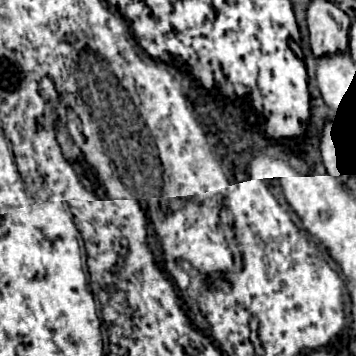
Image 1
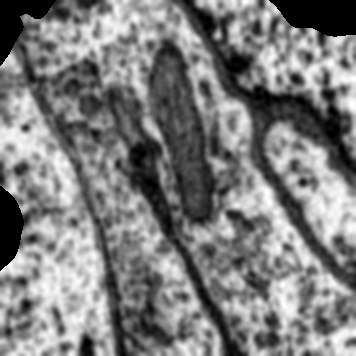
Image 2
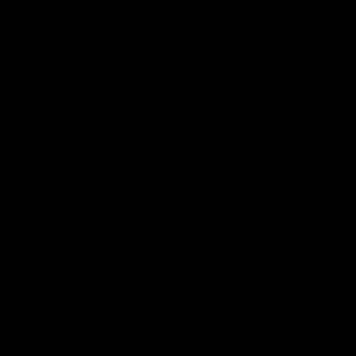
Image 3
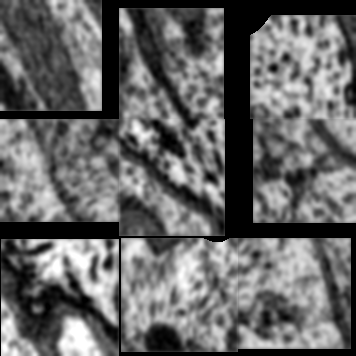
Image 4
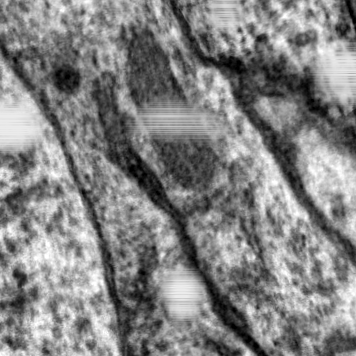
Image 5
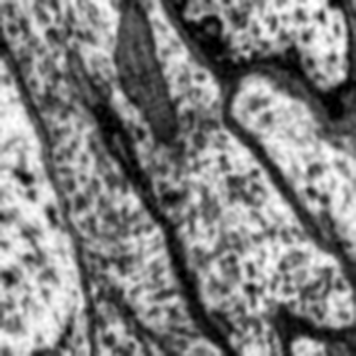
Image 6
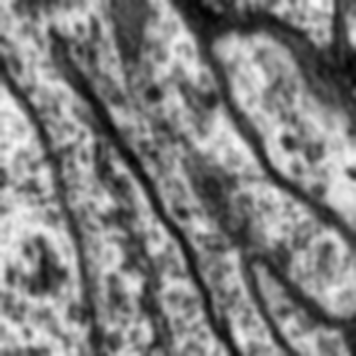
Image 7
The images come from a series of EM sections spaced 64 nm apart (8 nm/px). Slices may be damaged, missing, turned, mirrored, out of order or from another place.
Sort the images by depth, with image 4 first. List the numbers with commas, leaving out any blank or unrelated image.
4, 1, 5, 2, 6, 7

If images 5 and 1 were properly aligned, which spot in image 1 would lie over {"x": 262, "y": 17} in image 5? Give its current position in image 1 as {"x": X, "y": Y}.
{"x": 210, "y": 16}

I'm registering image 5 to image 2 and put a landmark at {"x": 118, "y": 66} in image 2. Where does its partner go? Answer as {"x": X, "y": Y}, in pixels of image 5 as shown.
{"x": 94, "y": 33}

